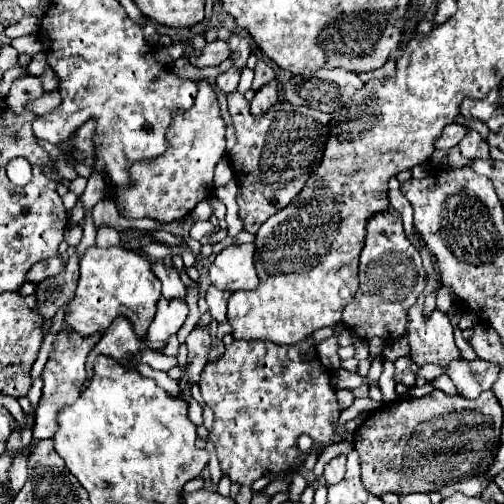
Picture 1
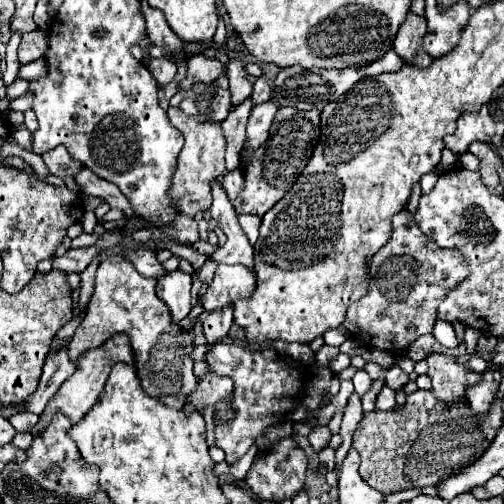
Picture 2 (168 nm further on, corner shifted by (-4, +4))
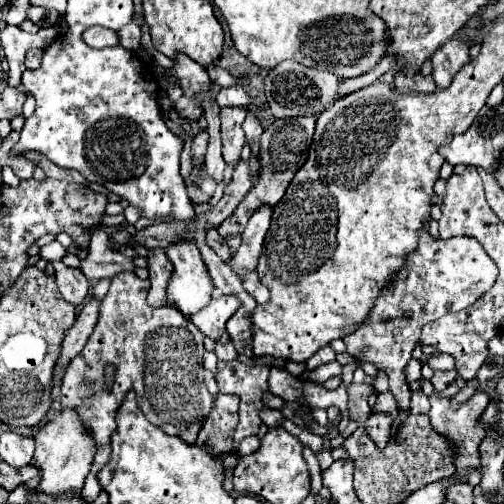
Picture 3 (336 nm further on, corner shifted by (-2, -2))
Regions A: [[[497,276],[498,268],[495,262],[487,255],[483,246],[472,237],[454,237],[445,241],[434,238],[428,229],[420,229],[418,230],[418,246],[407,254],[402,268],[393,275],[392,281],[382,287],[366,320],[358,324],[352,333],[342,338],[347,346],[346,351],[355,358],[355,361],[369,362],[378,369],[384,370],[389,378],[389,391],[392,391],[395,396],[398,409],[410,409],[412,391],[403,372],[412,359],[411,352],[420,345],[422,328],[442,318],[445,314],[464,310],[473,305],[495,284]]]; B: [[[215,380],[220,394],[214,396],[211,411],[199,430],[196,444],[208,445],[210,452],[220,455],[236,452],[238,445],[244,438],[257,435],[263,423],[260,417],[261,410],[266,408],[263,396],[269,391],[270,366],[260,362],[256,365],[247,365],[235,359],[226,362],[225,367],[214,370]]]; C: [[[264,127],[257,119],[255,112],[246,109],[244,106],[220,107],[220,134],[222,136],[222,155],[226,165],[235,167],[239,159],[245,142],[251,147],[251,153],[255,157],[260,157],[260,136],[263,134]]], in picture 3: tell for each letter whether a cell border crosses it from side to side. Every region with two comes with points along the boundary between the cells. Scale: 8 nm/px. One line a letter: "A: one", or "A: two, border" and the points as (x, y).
A: one
B: two, border (220, 393), (235, 394), (239, 398), (238, 422), (231, 438), (231, 449), (233, 451)
C: two, border (246, 109), (241, 123), (246, 141)

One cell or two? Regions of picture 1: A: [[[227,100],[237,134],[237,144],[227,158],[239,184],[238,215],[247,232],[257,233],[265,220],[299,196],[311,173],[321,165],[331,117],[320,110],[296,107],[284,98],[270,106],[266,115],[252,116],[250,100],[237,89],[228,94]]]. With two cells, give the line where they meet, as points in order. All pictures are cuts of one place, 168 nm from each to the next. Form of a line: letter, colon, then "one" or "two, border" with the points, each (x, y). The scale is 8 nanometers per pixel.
A: one

